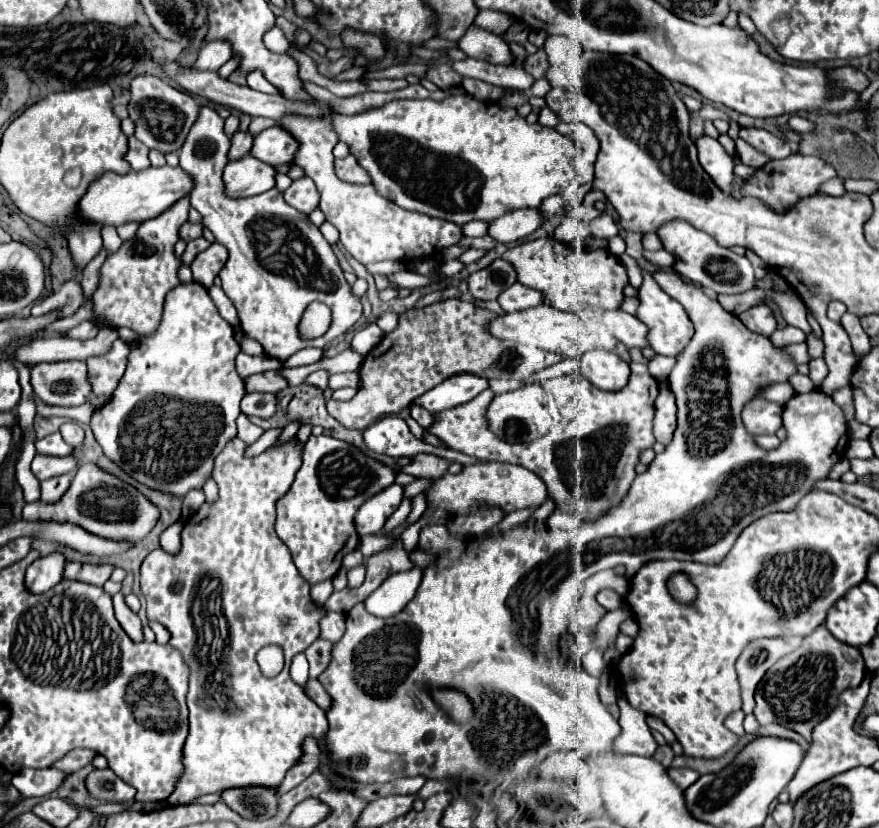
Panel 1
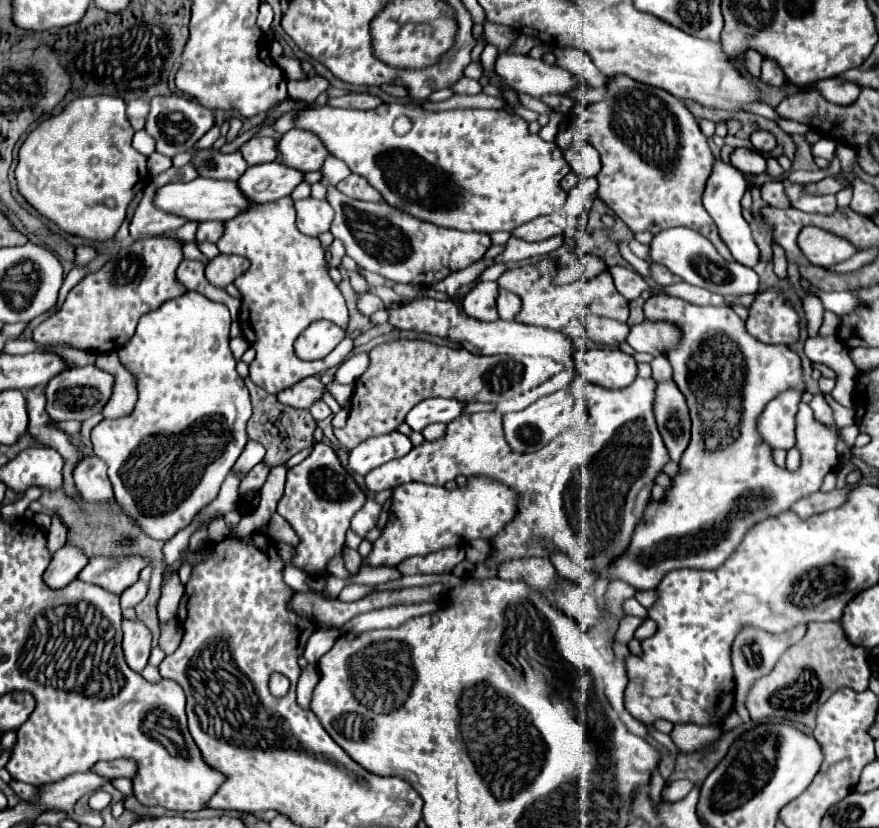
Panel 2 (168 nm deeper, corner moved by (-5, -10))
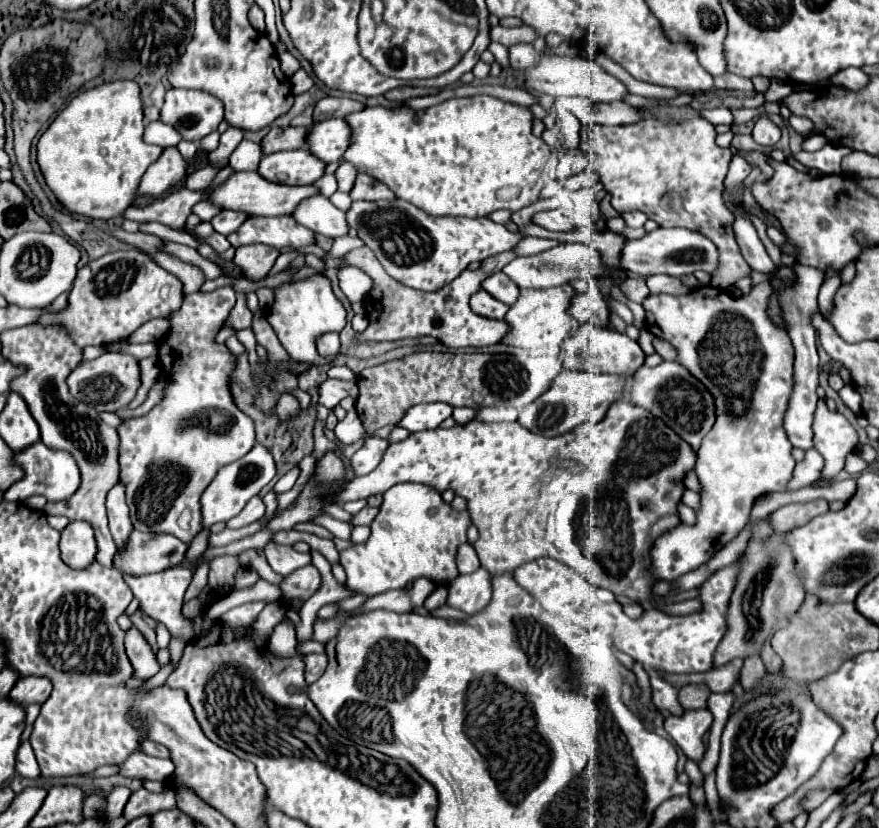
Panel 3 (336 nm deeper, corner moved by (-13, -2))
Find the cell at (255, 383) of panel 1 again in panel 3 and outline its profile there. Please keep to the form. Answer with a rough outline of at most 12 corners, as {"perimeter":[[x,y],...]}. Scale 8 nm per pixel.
{"perimeter":[[327,379],[319,387],[319,403],[327,409],[345,397],[357,397],[355,381]]}

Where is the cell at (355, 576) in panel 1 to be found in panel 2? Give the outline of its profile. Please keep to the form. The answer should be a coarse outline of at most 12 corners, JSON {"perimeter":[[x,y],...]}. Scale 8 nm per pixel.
{"perimeter":[[345,547],[343,561],[351,575],[361,569],[359,551]]}

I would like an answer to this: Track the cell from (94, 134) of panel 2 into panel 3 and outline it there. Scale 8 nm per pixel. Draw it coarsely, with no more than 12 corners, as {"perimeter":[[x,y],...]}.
{"perimeter":[[135,81],[73,97],[37,141],[71,211],[121,217],[163,149]]}

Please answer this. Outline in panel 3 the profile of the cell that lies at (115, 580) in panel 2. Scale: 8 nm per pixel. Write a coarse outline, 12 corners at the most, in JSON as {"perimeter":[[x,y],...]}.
{"perimeter":[[133,531],[115,567],[133,575],[183,563],[187,545],[169,533]]}

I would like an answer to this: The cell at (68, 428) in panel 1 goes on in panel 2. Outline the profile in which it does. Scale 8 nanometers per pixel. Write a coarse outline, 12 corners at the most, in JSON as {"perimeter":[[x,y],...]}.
{"perimeter":[[83,455],[73,471],[81,495],[113,497],[107,465]]}

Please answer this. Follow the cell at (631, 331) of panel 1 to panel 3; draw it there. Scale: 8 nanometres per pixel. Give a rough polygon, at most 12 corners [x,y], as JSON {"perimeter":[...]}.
{"perimeter":[[575,293],[569,315],[579,323],[609,325],[599,293]]}

